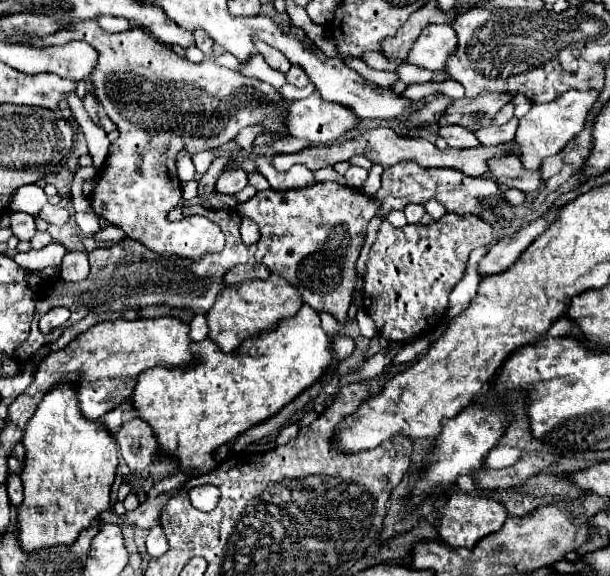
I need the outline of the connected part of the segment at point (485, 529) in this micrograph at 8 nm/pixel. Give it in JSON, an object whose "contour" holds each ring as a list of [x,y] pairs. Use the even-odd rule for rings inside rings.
{"contour":[[[452,492],[450,498],[446,500],[446,504],[442,508],[438,508],[434,526],[436,526],[442,542],[446,542],[448,546],[472,548],[480,538],[500,530],[506,518],[508,518],[506,508],[500,502],[496,502],[494,498],[474,496],[474,494],[466,494],[466,492]]]}

